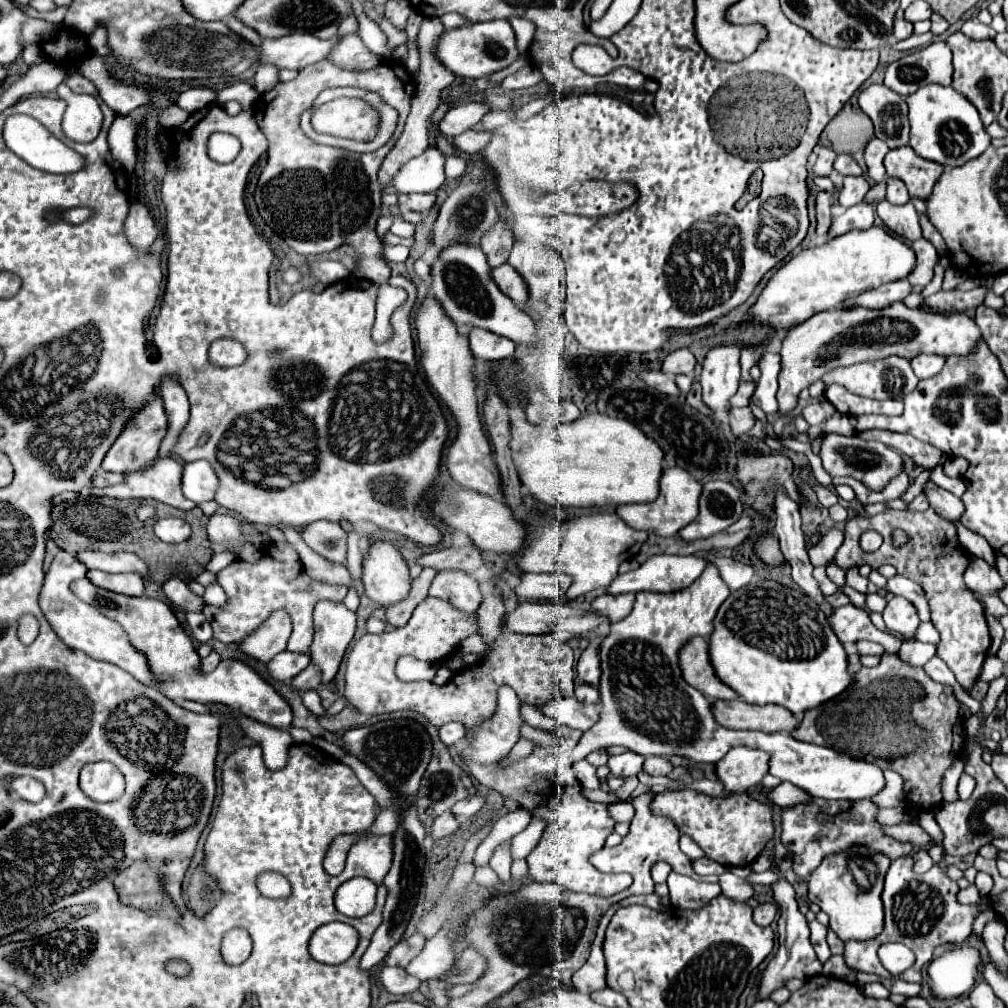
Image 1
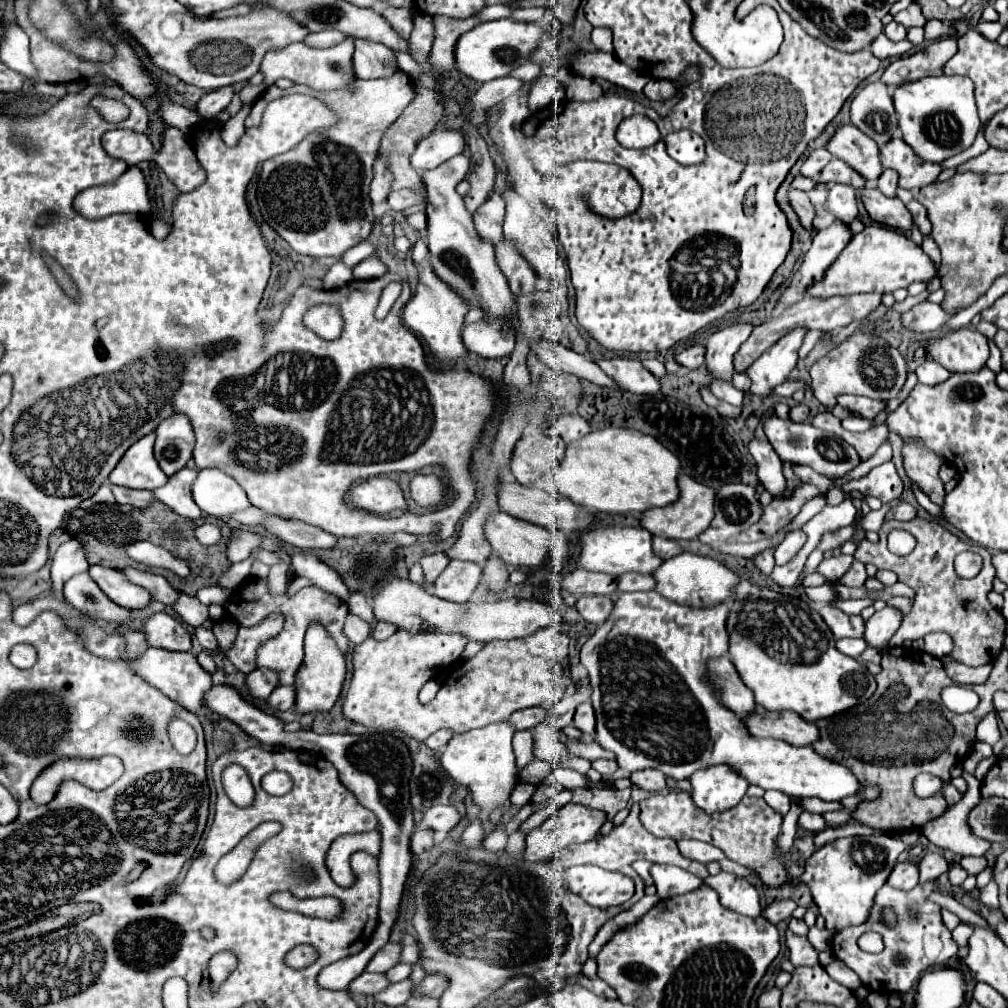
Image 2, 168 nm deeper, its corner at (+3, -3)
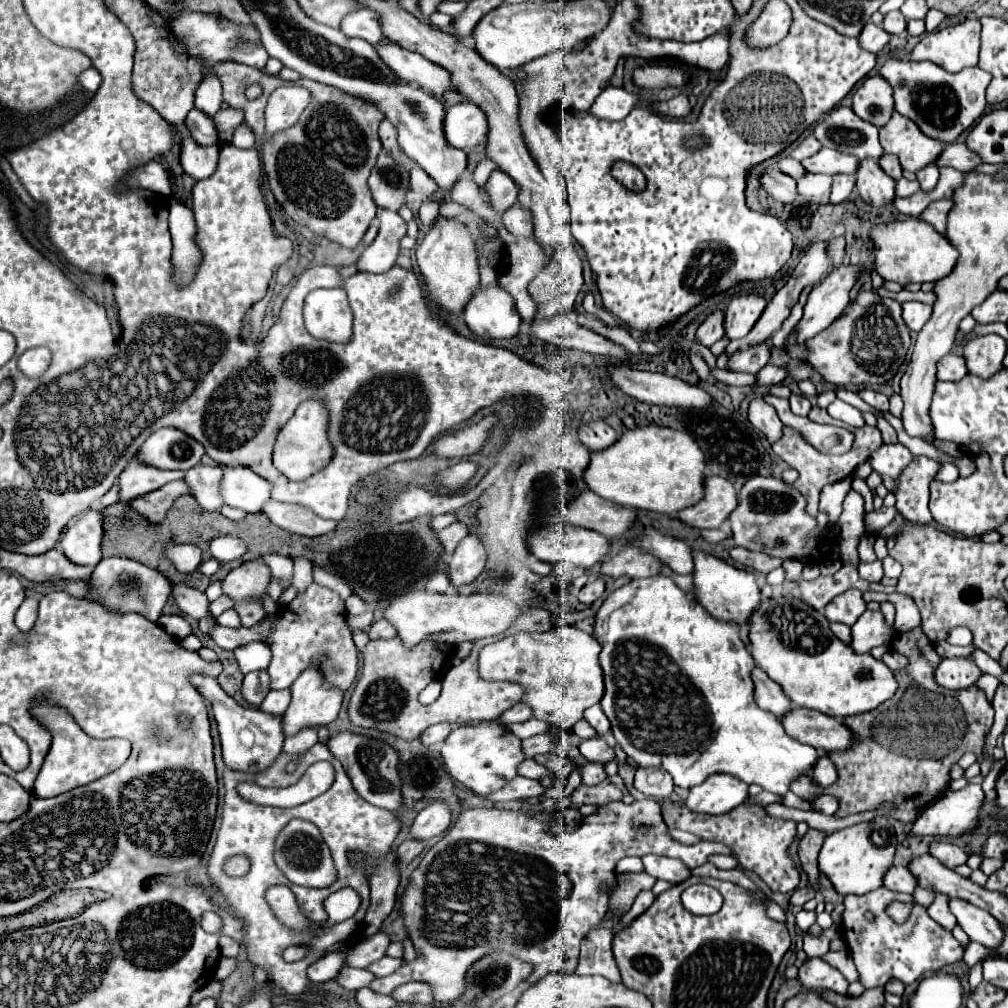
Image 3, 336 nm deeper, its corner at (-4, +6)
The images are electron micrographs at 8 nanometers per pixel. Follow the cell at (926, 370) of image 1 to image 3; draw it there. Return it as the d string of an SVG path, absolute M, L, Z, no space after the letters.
M948 353L944 355L938 363L936 363L936 377L940 381L958 381L960 377L964 377L968 373L966 369L966 363L964 363L964 357L960 355L954 355L954 353Z

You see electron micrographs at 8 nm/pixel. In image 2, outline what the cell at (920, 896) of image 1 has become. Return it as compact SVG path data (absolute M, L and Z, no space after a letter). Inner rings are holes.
M927 880L923 886L917 884L917 886L915 886L913 890L909 890L909 892L891 888L891 886L885 884L885 886L877 892L877 896L875 896L875 904L873 904L873 910L869 912L867 922L861 924L861 926L849 926L849 928L845 928L845 930L839 930L839 932L833 936L833 952L835 952L835 956L837 956L839 960L843 960L843 962L859 976L859 980L861 980L861 984L863 984L865 988L869 988L869 990L873 990L873 992L883 992L883 994L891 994L891 992L903 994L903 992L907 992L907 990L917 982L917 978L919 978L923 972L927 972L931 966L941 966L941 964L945 964L951 956L957 954L957 944L953 942L951 932L943 926L939 906L927 900L927 896L929 896L931 892L937 892L937 882L935 882L935 880ZM885 906L891 906L891 908L897 912L897 918L899 918L897 928L885 928L885 926L881 924L881 912L883 912ZM869 930L875 930L875 932L879 932L879 934L883 936L885 950L883 950L881 954L867 954L867 952L863 952L863 950L857 946L857 938L859 938L863 932L869 932Z

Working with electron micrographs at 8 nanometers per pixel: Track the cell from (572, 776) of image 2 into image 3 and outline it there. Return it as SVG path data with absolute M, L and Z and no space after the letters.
M526 759L524 761L524 765L520 767L520 775L524 775L524 777L530 777L530 779L542 779L542 777L554 777L554 773L548 769L544 769L544 767L540 767L534 759Z

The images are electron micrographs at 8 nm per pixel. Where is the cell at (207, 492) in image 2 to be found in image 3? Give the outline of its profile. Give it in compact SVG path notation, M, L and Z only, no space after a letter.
M224 467L222 471L220 495L224 505L242 509L246 513L258 513L264 501L270 499L272 485L248 467Z

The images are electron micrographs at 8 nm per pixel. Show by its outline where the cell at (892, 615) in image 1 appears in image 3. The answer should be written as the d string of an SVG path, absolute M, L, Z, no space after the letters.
M880 609L864 611L856 625L852 625L852 649L856 649L856 653L868 653L872 647L888 643L894 633L894 627L886 623Z

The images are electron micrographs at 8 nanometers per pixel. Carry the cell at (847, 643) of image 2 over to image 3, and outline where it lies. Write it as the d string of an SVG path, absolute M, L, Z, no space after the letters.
M830 623L830 629L832 629L832 633L834 633L840 641L844 641L846 645L850 645L850 641L852 641L852 631L850 631L850 627L848 627L848 625Z

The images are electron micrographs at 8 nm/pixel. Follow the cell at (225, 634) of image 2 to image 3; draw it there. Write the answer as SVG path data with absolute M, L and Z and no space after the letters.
M246 643L246 645L240 645L234 649L234 655L236 655L236 661L240 665L240 671L246 675L250 671L260 671L260 669L266 669L270 659L272 659L272 653L268 649L268 645L264 643Z

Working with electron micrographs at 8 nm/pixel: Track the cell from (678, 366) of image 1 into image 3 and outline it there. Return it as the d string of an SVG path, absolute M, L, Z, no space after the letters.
M720 309L710 313L696 331L696 343L704 345L704 347L712 347L716 341L720 341L724 337L722 323L724 323L724 313Z

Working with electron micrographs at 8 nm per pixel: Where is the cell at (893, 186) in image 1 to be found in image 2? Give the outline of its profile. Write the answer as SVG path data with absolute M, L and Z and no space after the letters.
M883 170L883 174L877 178L877 188L879 188L885 196L895 196L897 172L893 172L893 170Z

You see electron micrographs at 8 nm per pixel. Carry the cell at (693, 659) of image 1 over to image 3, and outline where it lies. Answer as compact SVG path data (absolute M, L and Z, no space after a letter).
M758 667L752 669L752 681L754 681L754 701L760 709L770 711L776 717L782 717L784 713L788 713L792 703L788 703L788 697L784 697L780 685L768 679L768 675L762 669Z

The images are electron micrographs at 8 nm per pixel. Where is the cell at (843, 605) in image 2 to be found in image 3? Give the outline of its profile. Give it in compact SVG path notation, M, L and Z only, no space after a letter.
M866 591L862 593L864 601L892 601L895 606L894 628L898 633L908 633L920 625L920 613L916 603L910 595L894 593L878 593L878 591Z

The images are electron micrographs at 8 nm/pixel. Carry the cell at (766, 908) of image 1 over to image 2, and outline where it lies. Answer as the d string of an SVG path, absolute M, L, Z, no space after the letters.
M775 900L771 906L767 906L763 910L763 916L773 922L773 924L779 924L781 920L789 920L791 918L791 912L797 908L797 904L793 900Z

